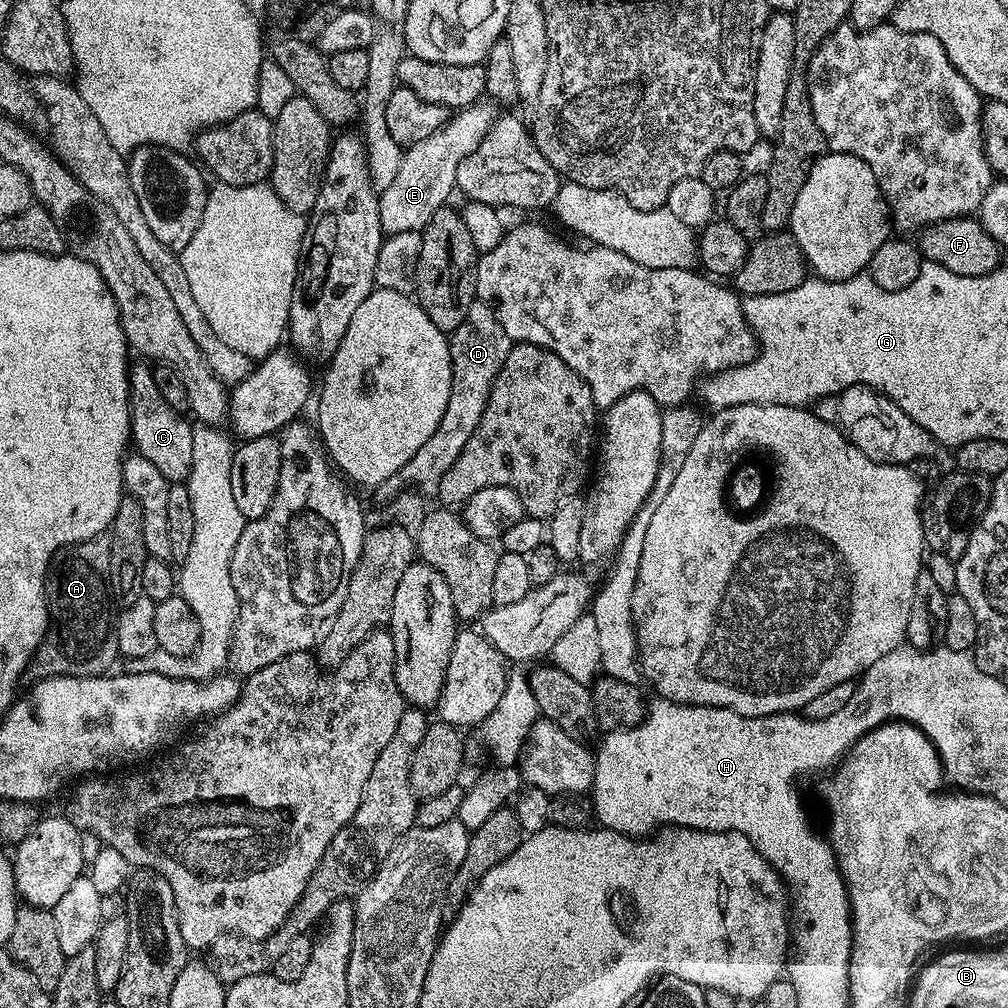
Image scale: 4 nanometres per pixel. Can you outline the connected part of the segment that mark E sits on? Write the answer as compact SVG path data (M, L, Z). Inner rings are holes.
M477 102L461 108L437 132L422 142L411 145L398 166L394 182L383 185L380 198L380 229L387 235L403 232L420 232L434 218L434 210L449 203L448 195L456 188L458 166L466 154L478 150L478 142L486 138L490 126L496 120L498 108L492 102Z

